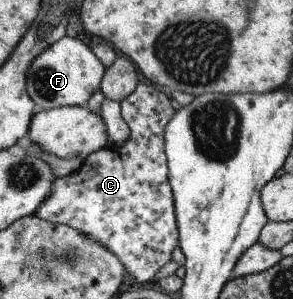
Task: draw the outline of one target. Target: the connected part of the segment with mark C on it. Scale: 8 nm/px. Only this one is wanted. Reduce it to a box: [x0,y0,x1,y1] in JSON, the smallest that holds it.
[33,82,178,283]

